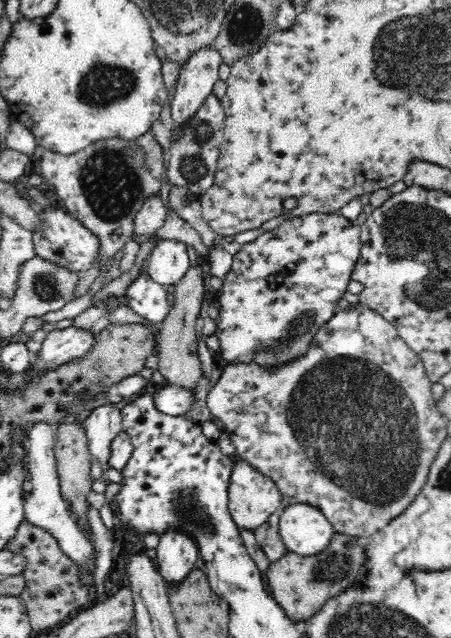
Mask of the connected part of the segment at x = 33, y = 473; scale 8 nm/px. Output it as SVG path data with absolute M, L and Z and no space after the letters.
M45 422L35 423L28 432L28 486L30 493L24 498L24 517L31 525L35 525L43 530L49 531L53 538L57 540L61 550L76 564L84 564L90 570L95 568L96 557L93 556L95 550L91 541L79 529L76 520L70 516L69 509L63 500L60 491L60 482L57 476L56 459L56 435L55 426Z

